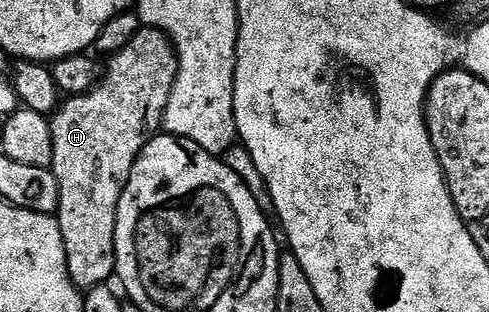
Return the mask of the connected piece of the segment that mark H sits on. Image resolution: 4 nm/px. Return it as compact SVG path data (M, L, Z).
M140 28L138 35L129 43L129 47L122 49L120 53L114 54L110 58L111 66L106 66L105 72L100 76L99 83L90 89L87 93L82 93L76 97L68 96L60 104L50 118L51 134L53 135L53 159L49 166L51 173L57 179L57 187L61 187L61 203L57 220L61 227L61 239L65 243L65 255L67 256L67 266L69 267L69 279L80 291L95 289L98 285L108 284L116 276L115 272L115 228L117 227L117 207L121 203L121 195L131 178L133 167L141 155L144 147L157 136L163 129L163 116L165 107L169 103L169 95L173 91L173 83L177 79L179 70L179 57L175 53L175 47L171 40L166 37L159 29Z

